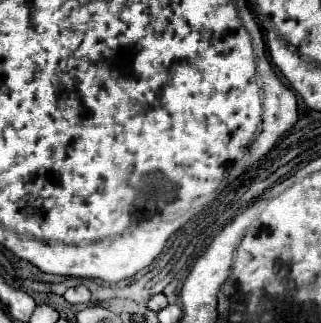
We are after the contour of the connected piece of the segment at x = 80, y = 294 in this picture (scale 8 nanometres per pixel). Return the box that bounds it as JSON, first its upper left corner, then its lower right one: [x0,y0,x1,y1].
[63,286,91,304]

